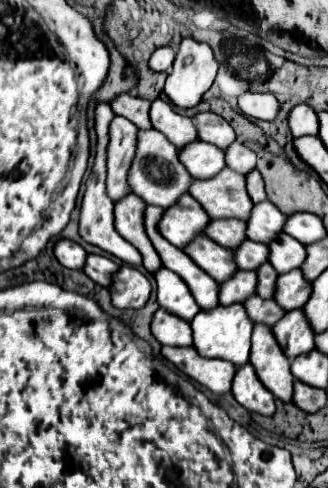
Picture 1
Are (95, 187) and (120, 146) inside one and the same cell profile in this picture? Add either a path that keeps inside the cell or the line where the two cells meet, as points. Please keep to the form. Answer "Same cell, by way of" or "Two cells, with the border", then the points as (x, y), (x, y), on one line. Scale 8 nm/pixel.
Two cells, with the border (116, 115), (110, 127), (106, 181), (108, 195), (116, 203)

